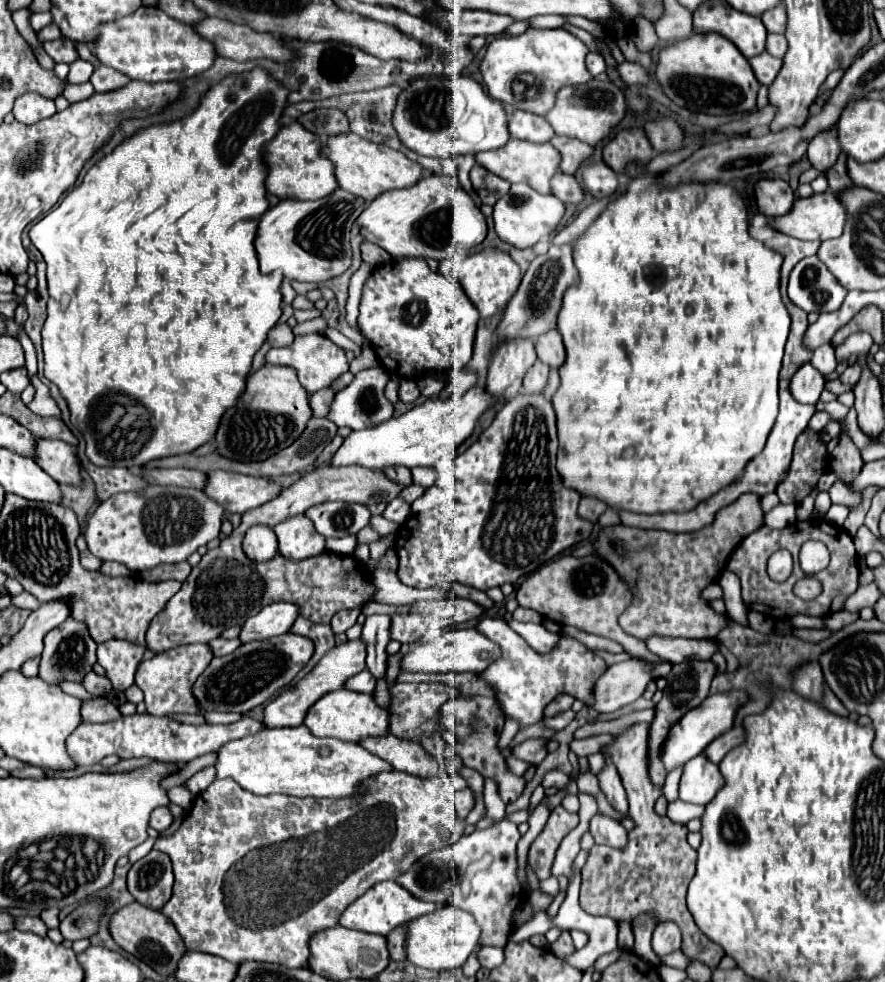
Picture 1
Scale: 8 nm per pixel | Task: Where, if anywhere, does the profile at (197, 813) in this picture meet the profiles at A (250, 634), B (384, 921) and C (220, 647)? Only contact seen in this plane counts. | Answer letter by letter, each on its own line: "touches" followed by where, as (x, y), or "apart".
A: apart
B: touches (360, 896)
C: apart

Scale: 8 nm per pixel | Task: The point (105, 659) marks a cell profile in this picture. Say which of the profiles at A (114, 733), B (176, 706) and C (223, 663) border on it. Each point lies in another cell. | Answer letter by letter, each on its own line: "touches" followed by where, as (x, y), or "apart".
A: apart
B: touches (136, 671)
C: apart

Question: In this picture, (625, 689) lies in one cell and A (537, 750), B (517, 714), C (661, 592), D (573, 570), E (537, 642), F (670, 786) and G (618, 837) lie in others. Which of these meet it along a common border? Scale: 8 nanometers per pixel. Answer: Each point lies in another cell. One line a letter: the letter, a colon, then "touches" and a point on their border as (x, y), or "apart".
A: apart
B: touches (594, 684)
C: apart
D: touches (635, 657)
E: apart
F: apart
G: apart

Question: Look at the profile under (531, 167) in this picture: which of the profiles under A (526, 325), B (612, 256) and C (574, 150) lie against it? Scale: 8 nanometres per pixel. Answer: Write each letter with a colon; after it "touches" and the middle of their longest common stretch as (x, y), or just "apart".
A: apart
B: apart
C: touches (558, 152)

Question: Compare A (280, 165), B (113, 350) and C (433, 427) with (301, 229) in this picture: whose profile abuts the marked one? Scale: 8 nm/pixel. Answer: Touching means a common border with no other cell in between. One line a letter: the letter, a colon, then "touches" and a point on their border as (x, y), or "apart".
A: touches (309, 200)
B: touches (256, 253)
C: apart

